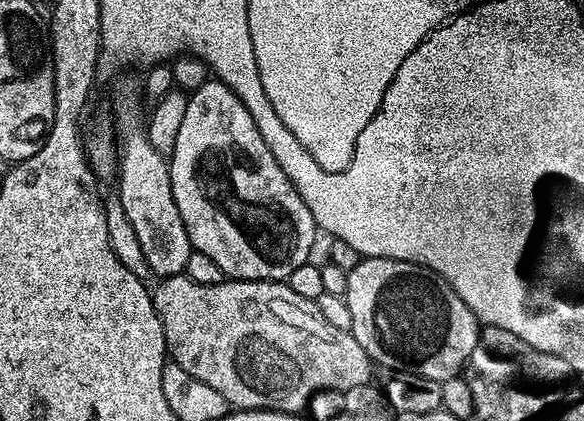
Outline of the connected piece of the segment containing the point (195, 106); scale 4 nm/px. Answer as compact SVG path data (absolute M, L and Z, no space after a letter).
M209 77L201 87L195 88L187 101L187 114L179 124L175 149L168 156L171 193L179 205L179 217L187 229L189 243L195 251L207 253L226 277L231 279L268 279L285 281L299 265L310 262L313 242L319 236L311 209L303 205L303 197L287 181L287 173L279 169L279 161L267 149L247 105L231 93L216 77Z

